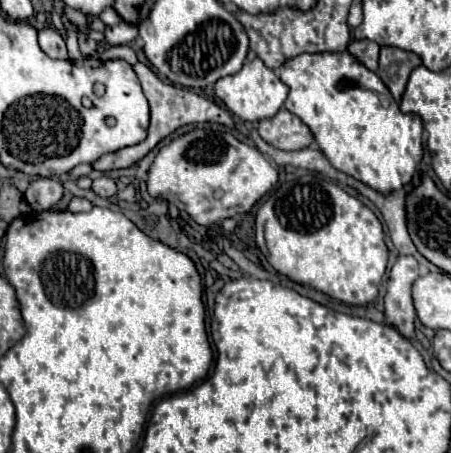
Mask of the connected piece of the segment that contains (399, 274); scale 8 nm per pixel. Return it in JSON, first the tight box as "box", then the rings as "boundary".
{"box":[385,256,417,338],"boundary":[[[399,256],[387,280],[385,322],[399,330],[405,338],[415,338],[415,306],[411,300],[411,286],[417,278],[417,260],[411,256]]]}

